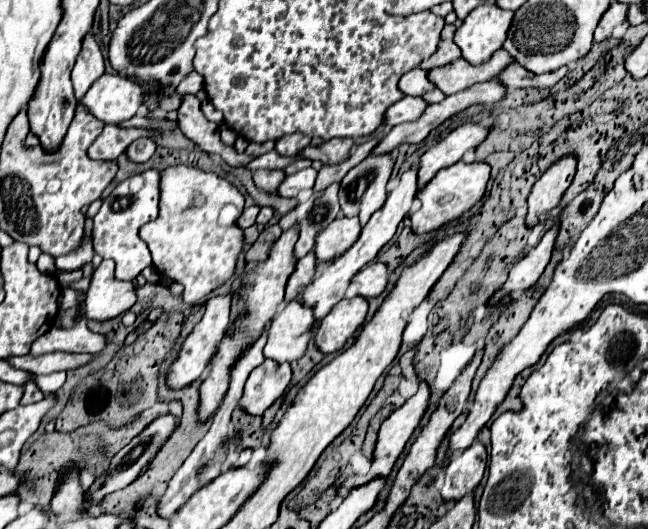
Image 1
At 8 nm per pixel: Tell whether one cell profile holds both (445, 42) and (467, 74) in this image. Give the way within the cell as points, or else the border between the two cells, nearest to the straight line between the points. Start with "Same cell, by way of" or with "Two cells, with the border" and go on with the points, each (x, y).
Two cells, with the border (427, 71), (432, 70), (432, 68), (445, 66), (446, 64), (449, 64), (451, 61), (458, 60), (458, 58), (461, 58)

